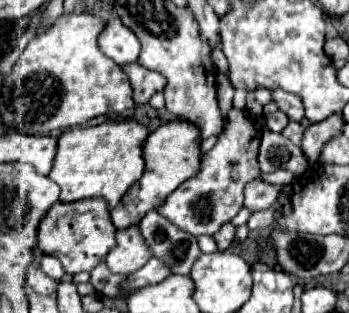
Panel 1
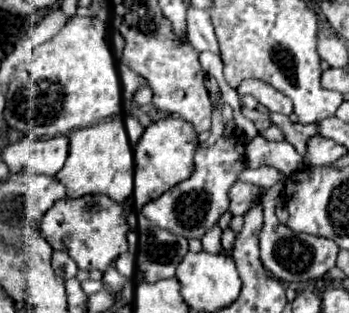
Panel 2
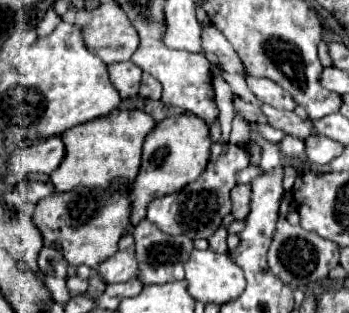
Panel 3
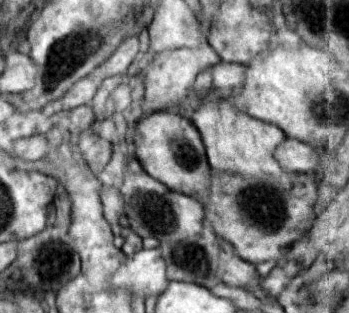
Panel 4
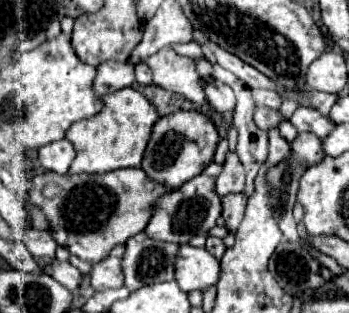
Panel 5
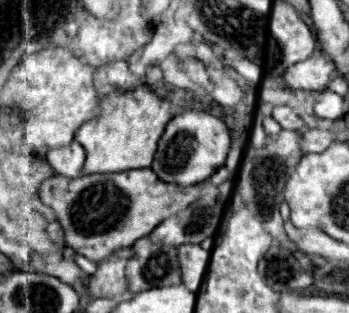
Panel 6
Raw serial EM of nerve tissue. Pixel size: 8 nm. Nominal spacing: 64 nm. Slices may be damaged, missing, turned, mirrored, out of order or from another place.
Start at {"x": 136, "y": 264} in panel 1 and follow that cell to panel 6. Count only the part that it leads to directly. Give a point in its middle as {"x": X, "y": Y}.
{"x": 108, "y": 283}

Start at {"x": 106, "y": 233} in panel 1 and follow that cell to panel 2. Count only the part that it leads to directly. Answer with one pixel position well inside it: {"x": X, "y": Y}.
{"x": 91, "y": 229}

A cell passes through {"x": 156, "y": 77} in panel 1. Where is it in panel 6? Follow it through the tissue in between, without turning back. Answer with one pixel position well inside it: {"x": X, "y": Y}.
{"x": 113, "y": 77}

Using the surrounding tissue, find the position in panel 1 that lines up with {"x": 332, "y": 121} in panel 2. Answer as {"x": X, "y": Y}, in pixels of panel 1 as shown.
{"x": 339, "y": 121}

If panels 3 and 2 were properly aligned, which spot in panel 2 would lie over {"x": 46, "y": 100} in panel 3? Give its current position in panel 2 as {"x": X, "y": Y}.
{"x": 58, "y": 99}

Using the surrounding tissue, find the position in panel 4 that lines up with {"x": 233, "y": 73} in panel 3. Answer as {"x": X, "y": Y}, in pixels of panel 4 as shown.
{"x": 115, "y": 73}

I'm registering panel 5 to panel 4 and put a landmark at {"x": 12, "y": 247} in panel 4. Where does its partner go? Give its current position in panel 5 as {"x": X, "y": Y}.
{"x": 336, "y": 247}

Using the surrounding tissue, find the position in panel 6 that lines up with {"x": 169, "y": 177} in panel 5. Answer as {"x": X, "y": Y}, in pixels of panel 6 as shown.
{"x": 180, "y": 179}

